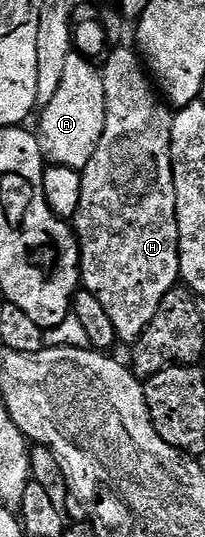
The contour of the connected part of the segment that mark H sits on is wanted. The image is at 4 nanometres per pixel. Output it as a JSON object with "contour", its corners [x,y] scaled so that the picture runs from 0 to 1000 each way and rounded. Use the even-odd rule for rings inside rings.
{"contour":[[[571,84],[527,97],[502,123],[488,127],[502,143],[502,173],[512,175],[512,201],[522,218],[502,233],[502,255],[483,255],[483,277],[463,277],[463,292],[444,292],[434,305],[395,318],[405,361],[385,365],[385,389],[346,410],[346,421],[376,441],[376,454],[395,460],[395,523],[410,540],[463,546],[468,557],[522,575],[541,600],[561,603],[561,620],[595,641],[644,642],[683,631],[688,622],[737,605],[737,590],[776,583],[776,568],[795,553],[839,534],[868,533],[883,516],[873,493],[873,419],[863,417],[863,376],[854,374],[854,337],[844,335],[844,309],[834,307],[834,233],[849,209],[795,190],[790,179],[756,168],[737,142],[683,101],[644,86]]]}

